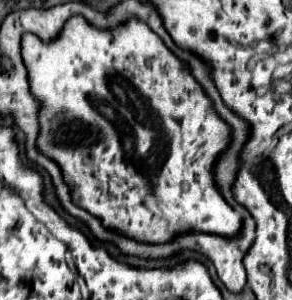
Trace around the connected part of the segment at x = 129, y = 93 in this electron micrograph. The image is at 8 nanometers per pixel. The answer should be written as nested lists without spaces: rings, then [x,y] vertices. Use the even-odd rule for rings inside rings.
[[[73,16],[65,24],[63,32],[49,44],[43,44],[33,34],[25,34],[23,36],[23,58],[25,58],[27,70],[29,70],[31,92],[43,104],[41,118],[39,118],[41,120],[41,136],[37,140],[37,146],[45,156],[53,158],[59,164],[59,168],[63,170],[67,184],[71,184],[75,204],[79,204],[87,212],[95,214],[97,218],[101,218],[103,224],[107,224],[107,228],[117,230],[125,236],[143,240],[143,242],[167,242],[177,232],[183,232],[189,228],[195,228],[201,232],[213,232],[213,234],[221,234],[221,236],[227,236],[227,234],[235,236],[235,232],[239,232],[241,216],[235,210],[231,210],[231,206],[223,200],[223,196],[217,192],[213,176],[211,176],[213,162],[229,144],[229,128],[213,112],[201,86],[191,78],[191,74],[181,64],[181,60],[177,60],[171,54],[171,50],[157,38],[157,34],[147,24],[133,18],[115,30],[97,30],[91,24],[87,24],[87,20],[83,20],[81,16]]]

